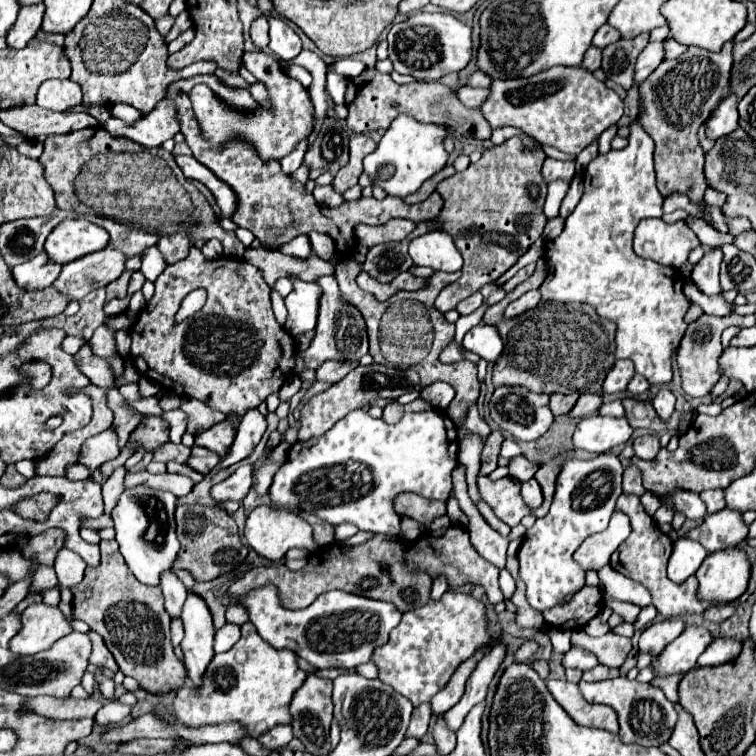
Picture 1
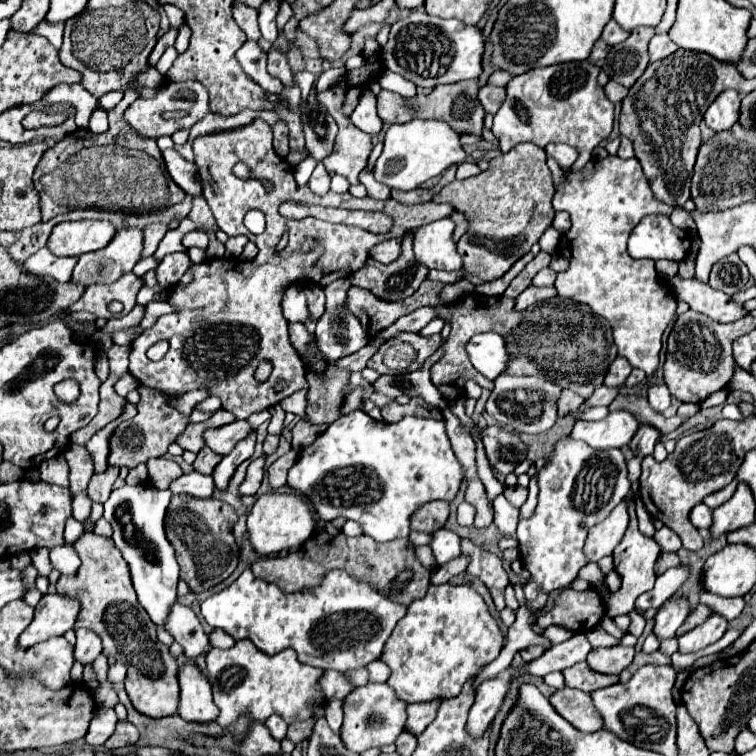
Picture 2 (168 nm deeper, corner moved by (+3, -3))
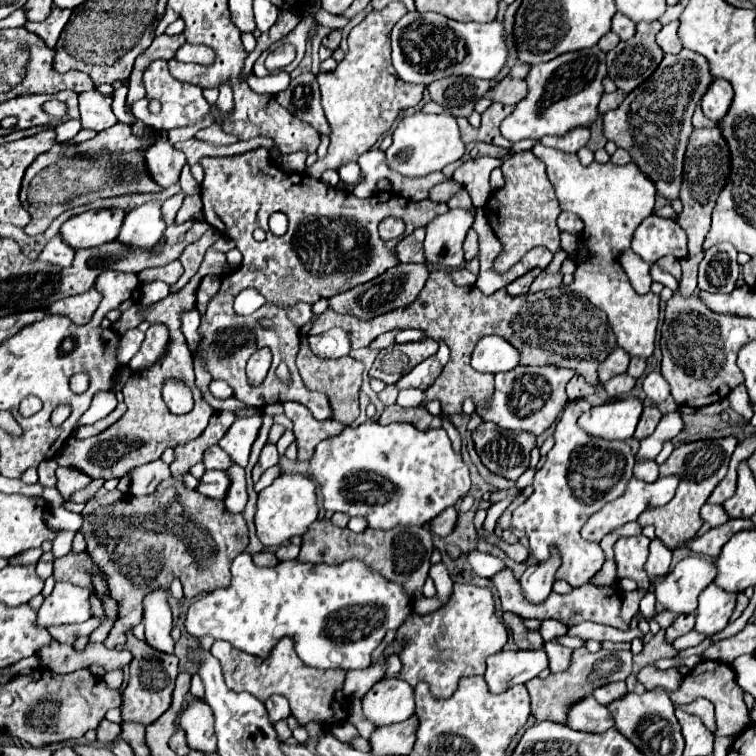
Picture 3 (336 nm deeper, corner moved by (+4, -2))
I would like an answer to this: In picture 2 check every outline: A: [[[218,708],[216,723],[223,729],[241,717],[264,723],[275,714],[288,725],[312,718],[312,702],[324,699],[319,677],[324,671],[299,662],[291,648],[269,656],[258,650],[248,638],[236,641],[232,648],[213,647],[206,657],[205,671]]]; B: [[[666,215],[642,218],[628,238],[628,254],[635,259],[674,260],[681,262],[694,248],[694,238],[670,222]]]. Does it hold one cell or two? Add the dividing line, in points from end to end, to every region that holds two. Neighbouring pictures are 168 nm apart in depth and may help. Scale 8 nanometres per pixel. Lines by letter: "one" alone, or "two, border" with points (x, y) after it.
A: one
B: one

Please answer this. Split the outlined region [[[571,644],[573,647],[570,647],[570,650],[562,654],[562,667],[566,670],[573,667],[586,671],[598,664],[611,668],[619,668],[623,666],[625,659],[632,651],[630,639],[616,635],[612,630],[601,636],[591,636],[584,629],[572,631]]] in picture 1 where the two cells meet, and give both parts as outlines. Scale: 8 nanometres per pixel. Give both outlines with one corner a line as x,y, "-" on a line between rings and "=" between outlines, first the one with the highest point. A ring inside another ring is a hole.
585,630
571,632
571,644
583,647
595,655
598,663
619,668
632,651
630,639
616,635
612,630
605,635
591,636
=
570,647
570,650
562,654
562,667
564,669
576,668
586,671
598,665
598,659
596,659
593,653
587,651
583,647

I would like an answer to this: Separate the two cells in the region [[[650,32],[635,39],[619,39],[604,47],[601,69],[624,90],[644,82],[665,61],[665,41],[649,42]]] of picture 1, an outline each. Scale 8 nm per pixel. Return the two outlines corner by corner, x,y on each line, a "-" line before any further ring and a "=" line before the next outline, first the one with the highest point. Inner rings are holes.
644,31
635,39
619,39
604,47
601,69
607,79
621,85
624,90
636,85
634,82
636,60
649,43
650,32
=
665,41
649,42
646,48
640,53
635,65
634,82
639,84
647,79
652,71
665,61

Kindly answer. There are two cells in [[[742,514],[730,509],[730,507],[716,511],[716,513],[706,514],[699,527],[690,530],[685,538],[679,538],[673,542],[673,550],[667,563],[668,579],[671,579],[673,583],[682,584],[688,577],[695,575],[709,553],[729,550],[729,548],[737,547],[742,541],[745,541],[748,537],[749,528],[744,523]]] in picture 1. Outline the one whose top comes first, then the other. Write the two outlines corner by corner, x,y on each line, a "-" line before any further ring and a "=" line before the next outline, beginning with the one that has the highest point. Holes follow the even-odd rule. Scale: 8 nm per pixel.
730,507
706,514
702,524
690,530
686,537
698,541
708,553
737,547
749,532
742,514
=
687,537
679,538
673,542
673,550
667,563
668,579
673,583
684,583
688,577
695,575
708,554
698,541

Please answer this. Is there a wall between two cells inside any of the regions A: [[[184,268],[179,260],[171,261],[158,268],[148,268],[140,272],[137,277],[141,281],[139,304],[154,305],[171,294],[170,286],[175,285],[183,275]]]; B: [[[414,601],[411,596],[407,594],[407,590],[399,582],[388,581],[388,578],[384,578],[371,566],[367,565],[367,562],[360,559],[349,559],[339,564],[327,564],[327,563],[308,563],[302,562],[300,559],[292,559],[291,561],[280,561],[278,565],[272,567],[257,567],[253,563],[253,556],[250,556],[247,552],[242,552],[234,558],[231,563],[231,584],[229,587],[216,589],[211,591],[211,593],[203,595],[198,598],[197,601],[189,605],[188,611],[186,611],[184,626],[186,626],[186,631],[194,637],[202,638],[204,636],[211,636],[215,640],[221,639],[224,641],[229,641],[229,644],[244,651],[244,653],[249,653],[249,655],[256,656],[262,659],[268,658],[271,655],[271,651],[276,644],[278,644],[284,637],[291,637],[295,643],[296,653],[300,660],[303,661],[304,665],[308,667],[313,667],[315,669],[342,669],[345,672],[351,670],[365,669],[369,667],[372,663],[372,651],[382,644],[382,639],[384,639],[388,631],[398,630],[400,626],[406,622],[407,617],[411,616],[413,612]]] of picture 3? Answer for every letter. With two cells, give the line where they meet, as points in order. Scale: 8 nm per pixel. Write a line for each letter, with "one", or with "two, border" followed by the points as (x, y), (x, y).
A: two, border (141, 283), (158, 279), (163, 280), (169, 286)
B: one

